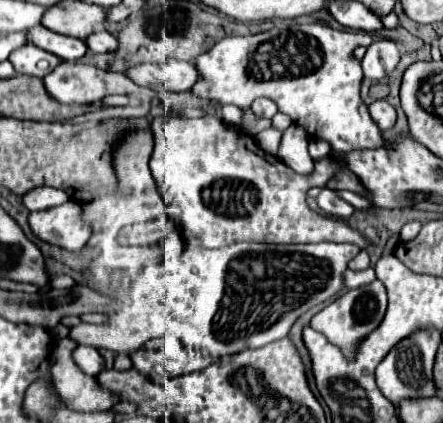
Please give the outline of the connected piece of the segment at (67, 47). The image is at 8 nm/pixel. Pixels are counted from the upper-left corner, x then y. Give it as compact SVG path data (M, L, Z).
M35 26L31 30L29 38L35 46L39 46L39 48L43 48L43 50L47 50L67 62L75 62L87 54L87 46L83 40L57 34L53 30L47 30L45 26Z

